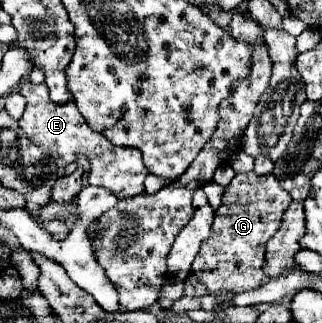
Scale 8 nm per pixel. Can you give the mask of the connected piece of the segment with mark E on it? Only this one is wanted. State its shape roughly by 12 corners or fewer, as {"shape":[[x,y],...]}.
{"shape":[[26,80],[18,120],[56,166],[90,162],[88,184],[118,198],[144,192],[136,148],[92,130],[74,100],[56,104]]}

